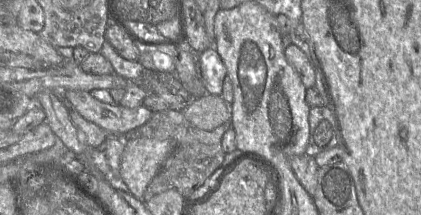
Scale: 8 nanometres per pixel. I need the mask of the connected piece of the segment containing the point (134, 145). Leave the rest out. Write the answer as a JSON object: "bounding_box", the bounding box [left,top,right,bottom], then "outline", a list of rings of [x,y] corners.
{"bounding_box":[120,137,175,199],"outline":[[[132,137],[125,142],[120,175],[132,195],[143,199],[148,184],[175,148],[173,139]]]}

